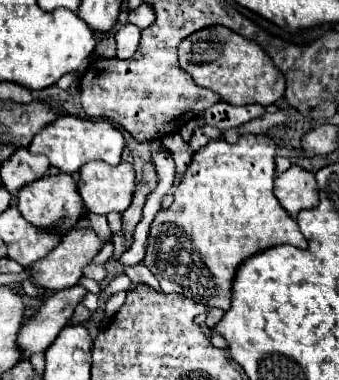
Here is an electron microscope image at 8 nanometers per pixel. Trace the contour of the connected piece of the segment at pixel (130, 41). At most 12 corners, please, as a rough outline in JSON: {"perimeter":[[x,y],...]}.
{"perimeter":[[124,25],[116,31],[116,57],[134,55],[140,29]]}

